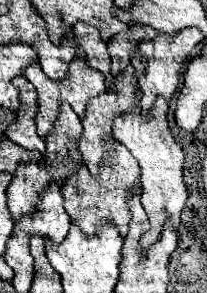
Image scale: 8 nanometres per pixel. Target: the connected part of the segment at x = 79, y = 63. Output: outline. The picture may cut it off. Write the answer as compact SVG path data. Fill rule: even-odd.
M78 49L78 51L76 51L74 61L72 61L72 63L70 63L70 67L68 67L68 77L66 77L66 79L62 79L62 81L52 81L52 79L50 79L50 77L42 71L42 67L40 67L38 63L28 65L28 67L24 69L24 77L26 77L26 79L28 79L34 87L36 87L36 97L38 97L36 127L38 127L38 135L40 135L42 139L48 135L48 131L50 131L50 127L52 127L52 123L54 123L54 119L58 117L58 105L60 105L60 101L68 101L68 103L70 103L70 107L74 109L74 113L82 117L82 115L84 115L84 107L86 107L88 99L106 91L104 75L102 75L100 71L96 71L96 69L90 69L90 67L88 67L88 63L86 63L86 55L84 55L84 51L82 51L82 49Z

